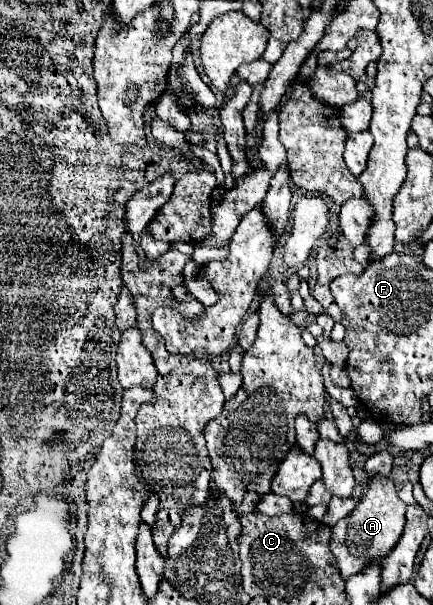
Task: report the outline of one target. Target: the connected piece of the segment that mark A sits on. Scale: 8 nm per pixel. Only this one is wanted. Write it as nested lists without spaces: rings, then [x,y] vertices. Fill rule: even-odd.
[[[375,475],[367,481],[357,509],[333,525],[333,537],[329,541],[343,581],[361,573],[371,561],[379,561],[391,553],[405,529],[405,507],[407,505],[399,499],[395,485],[387,477]]]

